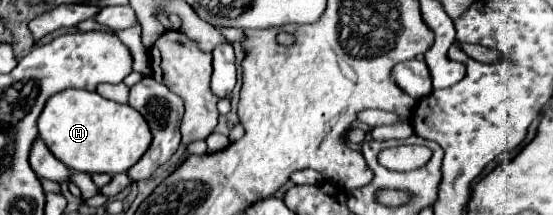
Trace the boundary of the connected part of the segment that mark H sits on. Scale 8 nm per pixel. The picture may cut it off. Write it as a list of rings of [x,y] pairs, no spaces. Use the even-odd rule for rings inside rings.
[[[79,89],[61,91],[47,101],[39,117],[39,137],[45,141],[49,151],[59,161],[63,161],[69,169],[83,171],[83,173],[107,173],[107,175],[127,173],[143,157],[143,153],[149,149],[151,139],[153,139],[147,121],[131,105],[121,105],[93,91],[79,91]]]

